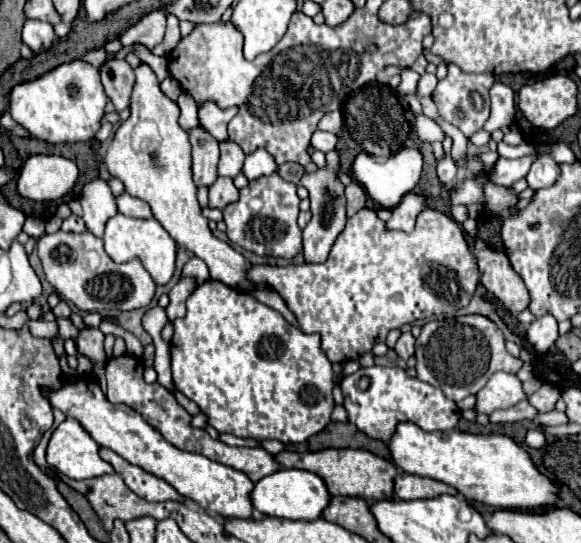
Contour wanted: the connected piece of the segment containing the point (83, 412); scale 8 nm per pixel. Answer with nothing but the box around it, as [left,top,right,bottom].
[48,377,254,519]

